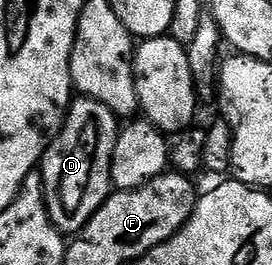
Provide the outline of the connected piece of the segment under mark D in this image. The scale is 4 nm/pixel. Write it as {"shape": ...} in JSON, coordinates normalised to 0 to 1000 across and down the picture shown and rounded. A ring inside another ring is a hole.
{"shape":[[[298,358],[265,377],[228,483],[176,547],[143,657],[173,804],[221,879],[287,879],[404,740],[412,577],[445,498],[430,468],[438,449],[401,404]]]}

